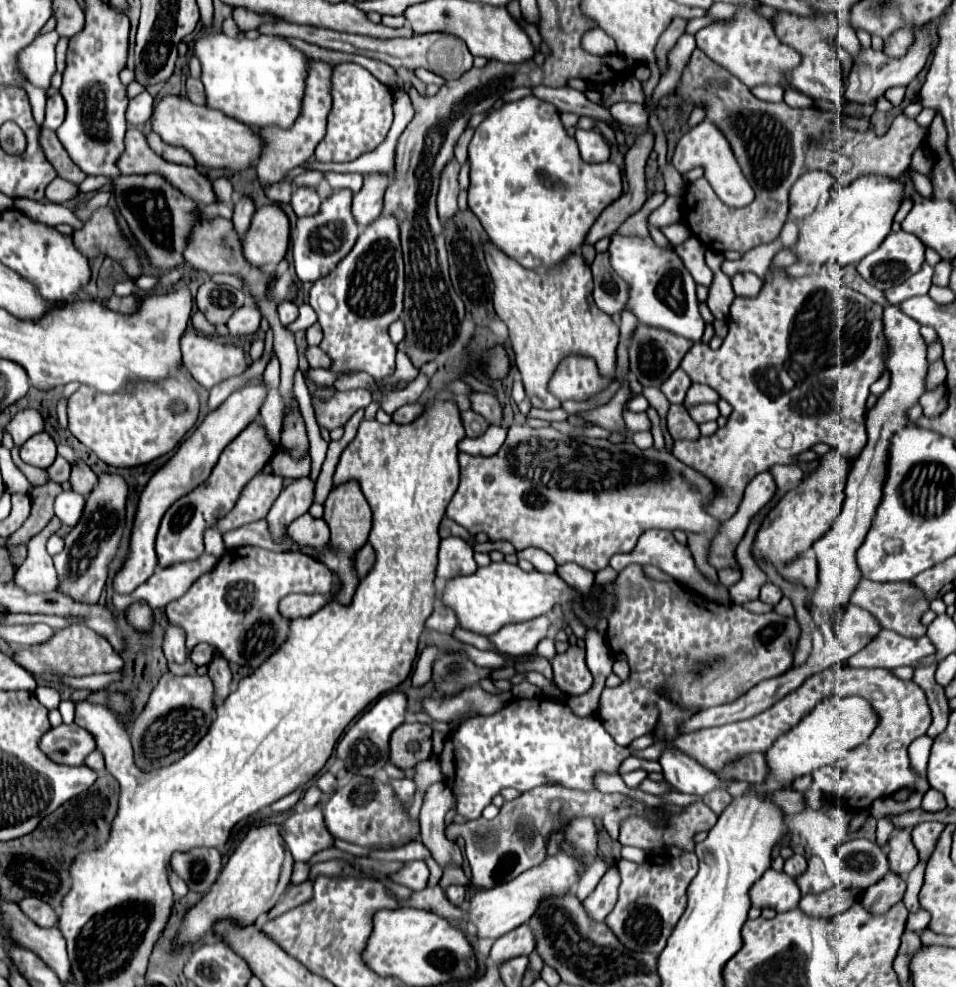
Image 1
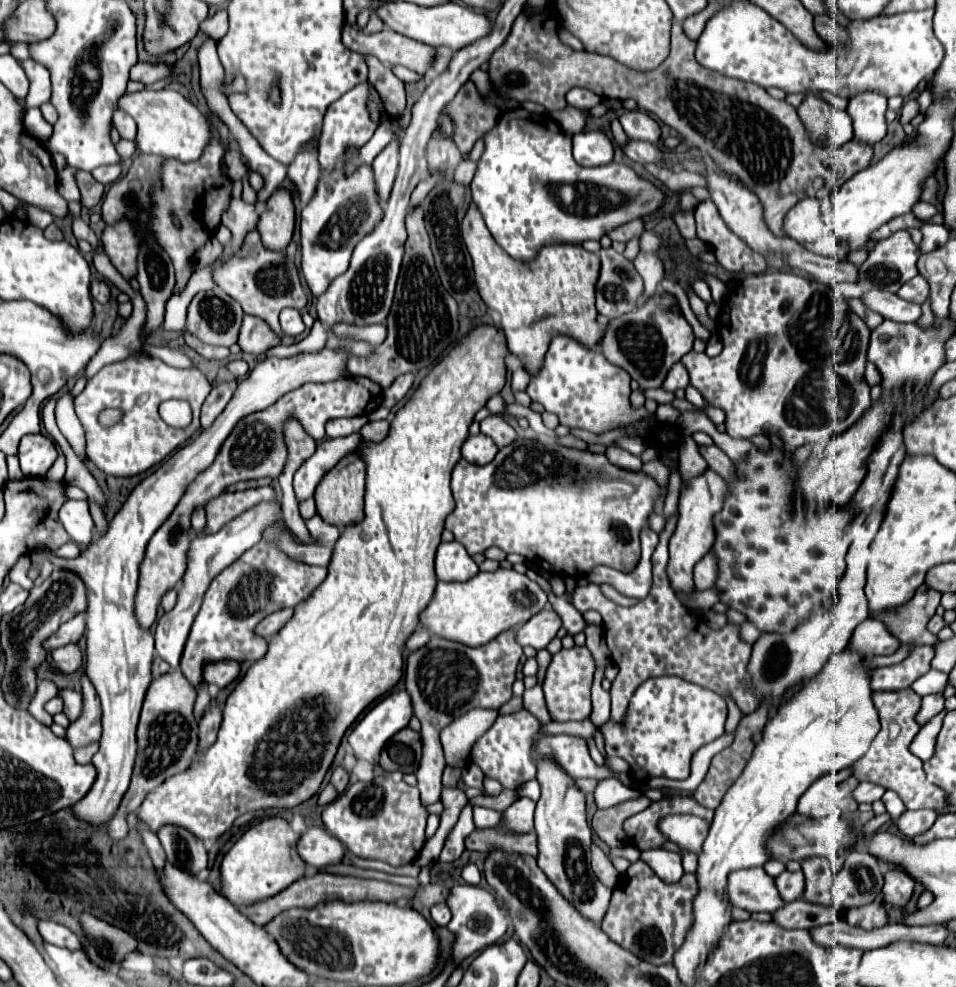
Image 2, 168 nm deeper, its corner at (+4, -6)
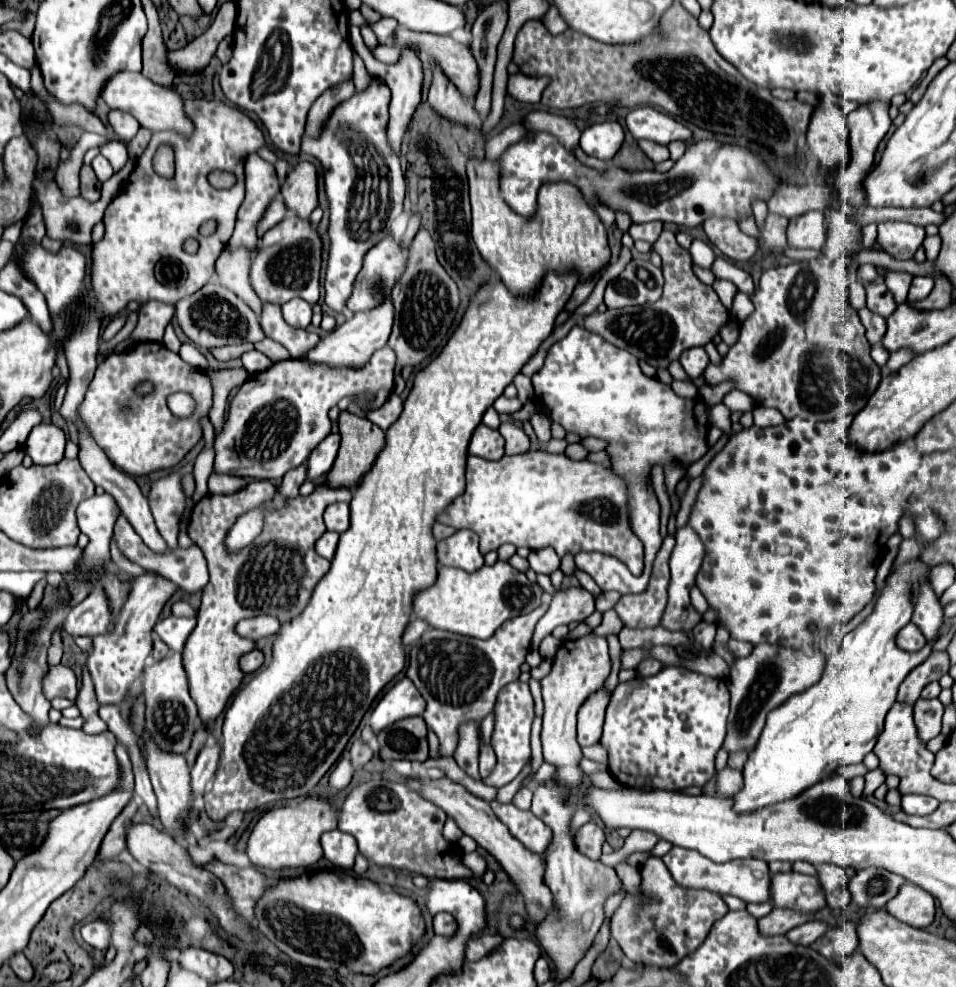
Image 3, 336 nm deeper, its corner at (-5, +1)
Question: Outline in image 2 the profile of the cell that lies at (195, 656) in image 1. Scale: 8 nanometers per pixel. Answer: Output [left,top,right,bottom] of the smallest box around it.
[203,661,241,687]

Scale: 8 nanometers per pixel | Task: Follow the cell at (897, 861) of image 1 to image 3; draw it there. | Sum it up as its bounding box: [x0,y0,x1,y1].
[886,884,934,930]

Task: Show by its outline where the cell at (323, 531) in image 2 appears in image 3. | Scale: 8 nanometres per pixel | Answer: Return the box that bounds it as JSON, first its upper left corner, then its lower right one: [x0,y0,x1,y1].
[324,502,350,532]

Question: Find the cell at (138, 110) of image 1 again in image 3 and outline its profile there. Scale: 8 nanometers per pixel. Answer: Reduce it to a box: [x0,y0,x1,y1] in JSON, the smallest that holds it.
[108,110,140,140]

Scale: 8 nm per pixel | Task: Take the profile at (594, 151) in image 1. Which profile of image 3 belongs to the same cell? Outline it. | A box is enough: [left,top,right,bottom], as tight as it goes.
[580,122,624,160]

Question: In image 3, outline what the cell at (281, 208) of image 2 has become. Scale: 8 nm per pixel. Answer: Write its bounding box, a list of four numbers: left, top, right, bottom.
[282,162,318,218]

